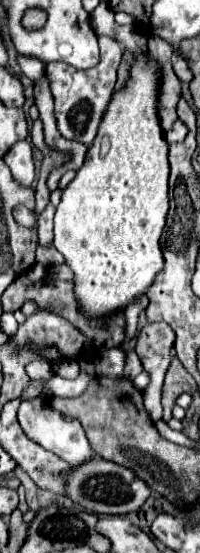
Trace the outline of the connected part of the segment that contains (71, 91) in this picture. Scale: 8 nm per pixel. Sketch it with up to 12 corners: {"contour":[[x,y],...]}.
{"contour":[[100,36],[100,62],[46,64],[58,130],[90,146],[122,50]]}

